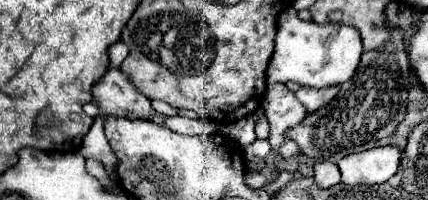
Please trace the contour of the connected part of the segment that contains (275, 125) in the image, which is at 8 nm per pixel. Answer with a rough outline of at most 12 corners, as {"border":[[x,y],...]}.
{"border":[[284,84],[270,86],[262,106],[268,142],[278,150],[284,130],[304,118],[302,102]]}

